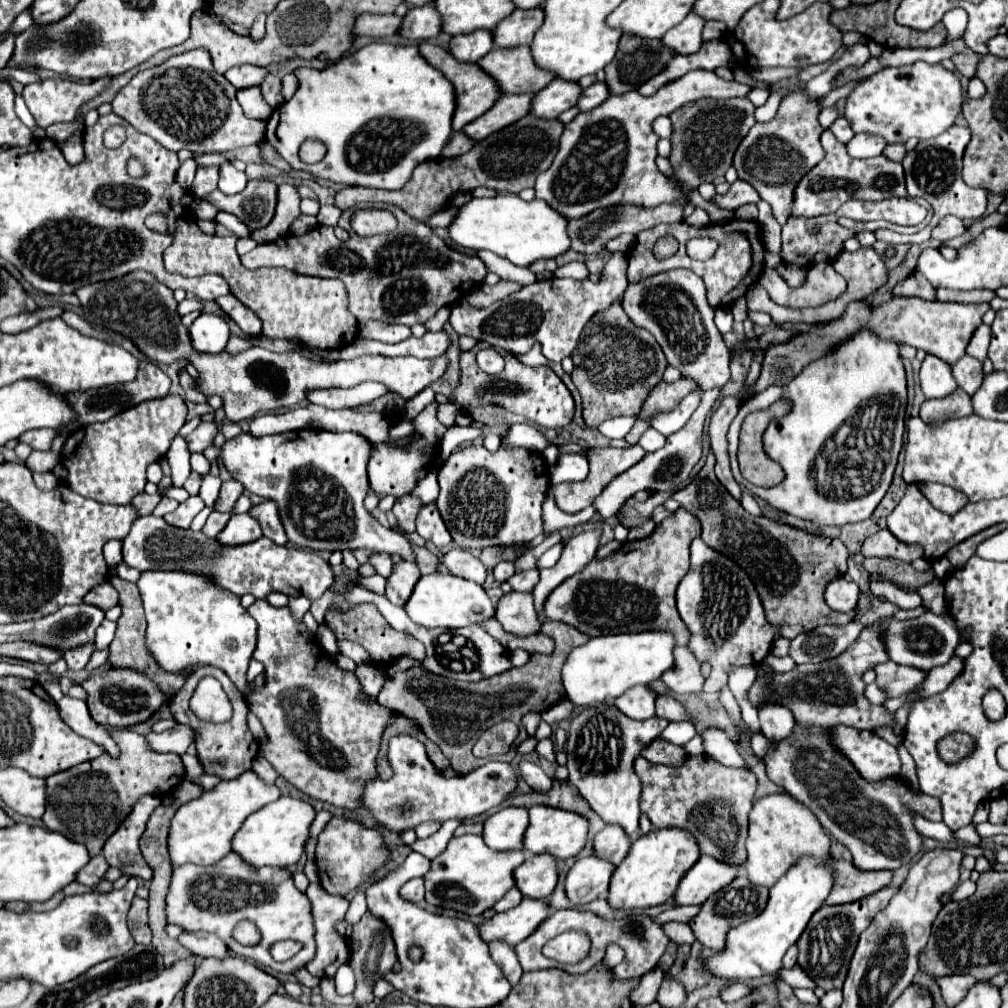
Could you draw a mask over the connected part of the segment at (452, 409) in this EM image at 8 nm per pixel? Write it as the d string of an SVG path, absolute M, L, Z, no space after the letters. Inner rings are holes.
M454 402L440 404L440 408L438 408L438 420L440 420L446 428L450 428L450 426L454 426L454 418L456 418L458 412L460 412L460 408L458 408L458 404L454 404Z

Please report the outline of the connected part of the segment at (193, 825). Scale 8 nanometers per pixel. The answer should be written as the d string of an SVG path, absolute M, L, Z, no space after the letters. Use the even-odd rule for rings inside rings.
M248 770L234 780L218 782L212 790L202 792L200 798L194 798L194 800L182 804L172 818L170 836L168 836L172 864L178 866L178 864L192 862L192 864L210 866L210 864L218 862L222 856L232 852L232 838L240 830L244 820L252 812L264 808L266 804L278 800L280 796L282 794L280 794L278 786L266 784L252 770Z

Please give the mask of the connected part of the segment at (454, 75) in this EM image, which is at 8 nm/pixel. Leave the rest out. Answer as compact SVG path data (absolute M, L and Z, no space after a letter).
M420 42L420 54L440 72L446 74L446 78L454 84L456 88L456 112L454 112L454 120L452 120L452 126L454 130L462 130L466 124L470 124L472 120L476 120L478 116L482 116L484 112L488 112L494 102L502 96L500 92L500 86L494 78L490 78L478 64L472 64L472 62L458 62L448 50L436 46L436 44L430 44L430 42Z

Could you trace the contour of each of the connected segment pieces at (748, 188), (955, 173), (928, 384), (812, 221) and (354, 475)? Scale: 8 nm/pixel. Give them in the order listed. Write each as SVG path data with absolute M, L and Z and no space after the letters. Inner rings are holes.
M736 180L728 194L726 196L716 196L714 200L716 204L720 204L722 208L728 208L728 210L736 210L744 204L758 204L760 202L760 196L758 192L752 188L752 184L746 184L744 180Z
M954 124L940 136L918 142L918 146L906 154L906 158L902 160L902 166L906 172L906 188L912 196L922 196L924 200L928 200L930 206L934 208L934 216L932 216L932 222L924 230L920 230L920 234L902 236L890 230L876 230L878 240L884 240L886 244L892 244L892 246L912 244L912 242L920 244L930 240L930 232L934 224L938 224L938 220L948 214L958 216L962 220L980 220L984 216L988 194L984 192L984 188L970 188L962 180L962 154L968 142L970 142L970 128Z
M930 354L920 368L920 386L926 398L944 398L958 388L952 376L952 366Z
M790 216L790 220L782 226L782 262L784 264L798 264L798 266L812 266L816 262L834 262L836 256L842 252L842 244L856 236L854 230L842 228L836 224L836 216ZM810 226L820 226L820 234L810 234Z
M298 430L262 438L240 434L226 440L222 448L206 448L204 456L210 462L222 458L232 478L242 482L248 492L278 502L282 508L282 524L294 546L314 552L370 548L400 554L408 562L414 562L410 542L406 542L402 534L384 528L364 508L364 498L370 490L366 472L370 452L372 444L356 432Z

